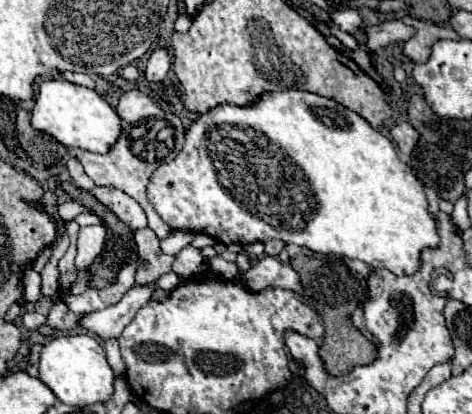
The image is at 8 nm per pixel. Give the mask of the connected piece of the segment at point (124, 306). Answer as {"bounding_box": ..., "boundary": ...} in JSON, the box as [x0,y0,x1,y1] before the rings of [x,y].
{"bounding_box":[80,287,152,339],"boundary":[[[132,287],[114,307],[106,307],[102,311],[94,311],[82,315],[80,325],[88,331],[94,331],[102,339],[120,337],[124,327],[134,319],[136,311],[146,305],[152,297],[152,287]]]}

